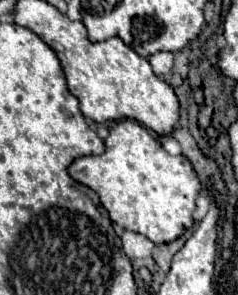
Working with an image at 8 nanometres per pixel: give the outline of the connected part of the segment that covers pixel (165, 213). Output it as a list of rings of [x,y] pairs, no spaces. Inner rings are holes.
[[[122,120],[110,128],[108,138],[104,140],[106,150],[100,156],[82,156],[76,158],[68,166],[70,178],[76,182],[92,188],[100,204],[106,208],[110,220],[130,232],[142,234],[154,244],[168,244],[180,238],[188,228],[192,228],[192,212],[196,208],[196,198],[200,194],[200,182],[190,166],[190,162],[184,156],[168,156],[168,152],[162,148],[162,144],[136,120]]]

